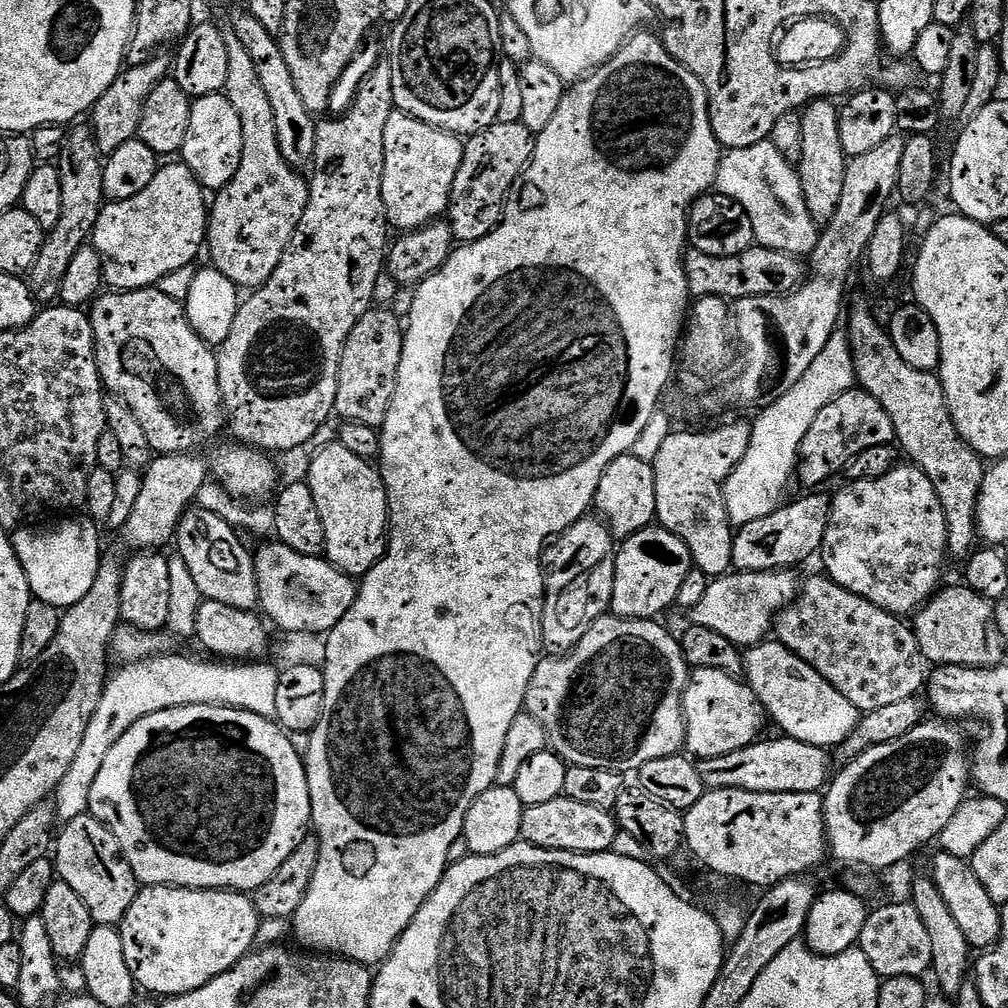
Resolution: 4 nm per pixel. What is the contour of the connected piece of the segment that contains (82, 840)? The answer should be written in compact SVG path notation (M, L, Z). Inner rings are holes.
M85 814L65 823L54 840L56 850L56 876L65 880L86 902L93 921L100 926L116 926L130 910L138 891L138 881L128 860L120 851L120 843L107 823L91 814Z

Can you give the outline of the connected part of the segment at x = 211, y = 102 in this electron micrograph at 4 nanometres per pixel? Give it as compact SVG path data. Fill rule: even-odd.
M217 94L193 99L190 126L182 149L182 160L191 168L201 185L208 190L226 187L242 162L243 150L244 127L238 110L234 110L227 95Z

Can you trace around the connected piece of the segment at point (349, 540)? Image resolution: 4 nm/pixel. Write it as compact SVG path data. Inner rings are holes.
M328 444L312 460L306 483L324 527L324 551L329 564L335 564L341 572L353 578L362 578L384 556L388 546L388 491L384 489L384 477L376 472L356 452L344 444Z

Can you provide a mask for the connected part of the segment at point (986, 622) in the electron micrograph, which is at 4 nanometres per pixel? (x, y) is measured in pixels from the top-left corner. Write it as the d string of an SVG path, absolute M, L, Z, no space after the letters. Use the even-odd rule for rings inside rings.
M948 588L937 591L915 613L914 631L919 655L929 660L929 665L961 664L967 668L995 668L1004 656L1005 641L1000 638L996 625L993 601L979 596L973 588Z

